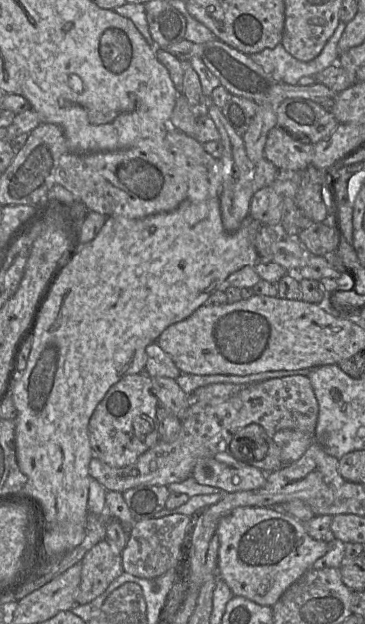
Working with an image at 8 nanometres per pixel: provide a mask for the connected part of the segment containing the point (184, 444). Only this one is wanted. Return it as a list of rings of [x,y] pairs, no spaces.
[[[297,375],[247,385],[218,405],[198,405],[190,400],[190,405],[181,420],[180,433],[174,442],[158,441],[134,464],[123,468],[113,468],[97,457],[93,457],[89,464],[89,475],[107,491],[120,493],[140,485],[169,486],[172,483],[180,483],[192,477],[194,466],[201,458],[231,453],[231,447],[234,447],[234,453],[238,454],[236,448],[240,445],[246,445],[243,449],[241,446],[241,451],[247,453],[249,444],[253,440],[248,441],[247,438],[240,437],[236,437],[234,441],[231,440],[240,429],[250,424],[262,426],[272,440],[270,439],[268,452],[262,460],[245,463],[268,474],[284,467],[281,461],[281,450],[273,442],[275,433],[283,429],[290,429],[314,435],[318,412],[319,405],[309,378]]]

